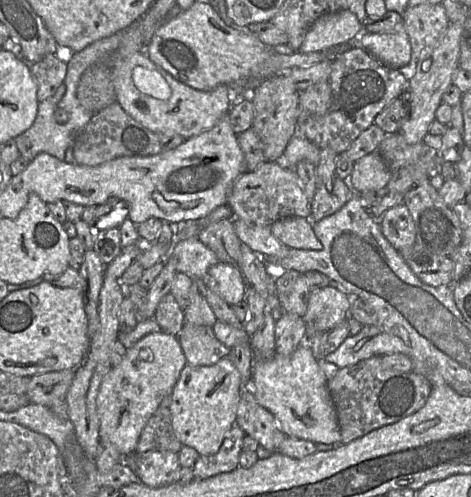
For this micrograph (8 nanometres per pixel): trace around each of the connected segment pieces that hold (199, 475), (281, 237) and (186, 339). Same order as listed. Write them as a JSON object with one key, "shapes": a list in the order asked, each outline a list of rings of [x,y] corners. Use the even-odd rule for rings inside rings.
{"shapes":[[[[235,424],[215,454],[198,458],[193,467],[194,479],[203,480],[236,469],[239,466],[245,436],[245,432]]],[[[289,217],[270,226],[272,235],[288,248],[321,250],[322,244],[314,233],[311,219]]],[[[184,319],[184,326],[177,337],[184,352],[187,365],[211,366],[229,356],[230,349],[216,338],[212,327],[185,324]]]]}

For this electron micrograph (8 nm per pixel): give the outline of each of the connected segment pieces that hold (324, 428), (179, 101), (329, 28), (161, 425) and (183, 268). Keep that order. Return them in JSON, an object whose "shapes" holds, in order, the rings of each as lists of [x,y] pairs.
{"shapes":[[[[304,342],[288,356],[274,354],[269,359],[254,358],[249,388],[257,402],[274,415],[286,437],[339,444],[341,434],[337,413],[327,382],[318,360]]],[[[145,52],[117,59],[113,68],[116,102],[135,121],[153,132],[178,134],[185,140],[213,128],[241,97],[220,84],[210,91],[196,90],[173,78],[153,63]]],[[[349,9],[320,16],[305,35],[299,51],[320,52],[357,40],[363,24]]],[[[171,394],[166,396],[141,432],[134,453],[171,451],[179,453],[183,446],[172,428]]],[[[197,237],[179,242],[171,257],[176,261],[178,273],[184,273],[200,281],[204,281],[210,267],[219,262],[216,254]]]]}

